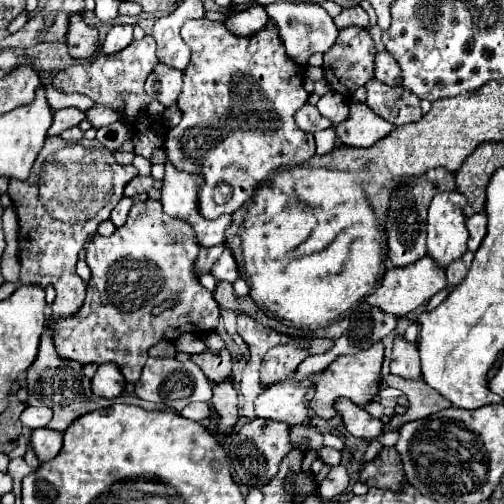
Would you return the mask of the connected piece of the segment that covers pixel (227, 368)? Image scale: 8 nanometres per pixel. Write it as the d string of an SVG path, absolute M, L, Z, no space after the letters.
M224 349L218 355L212 353L200 353L190 357L208 377L210 383L222 383L222 381L232 381L232 355Z

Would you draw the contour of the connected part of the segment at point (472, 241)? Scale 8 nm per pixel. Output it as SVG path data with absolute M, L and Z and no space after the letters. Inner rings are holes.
M476 213L472 217L466 219L466 227L468 227L468 251L476 251L486 235L486 213Z

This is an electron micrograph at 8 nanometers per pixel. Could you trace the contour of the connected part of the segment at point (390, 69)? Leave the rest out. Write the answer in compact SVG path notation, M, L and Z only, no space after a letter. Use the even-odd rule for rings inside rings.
M382 51L376 55L376 79L386 85L392 85L392 87L402 85L400 65L396 63L396 59L388 51Z

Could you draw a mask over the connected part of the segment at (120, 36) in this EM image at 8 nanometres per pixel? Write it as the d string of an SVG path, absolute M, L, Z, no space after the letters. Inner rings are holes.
M114 25L102 43L102 53L104 55L118 53L126 49L130 43L132 43L132 25Z

